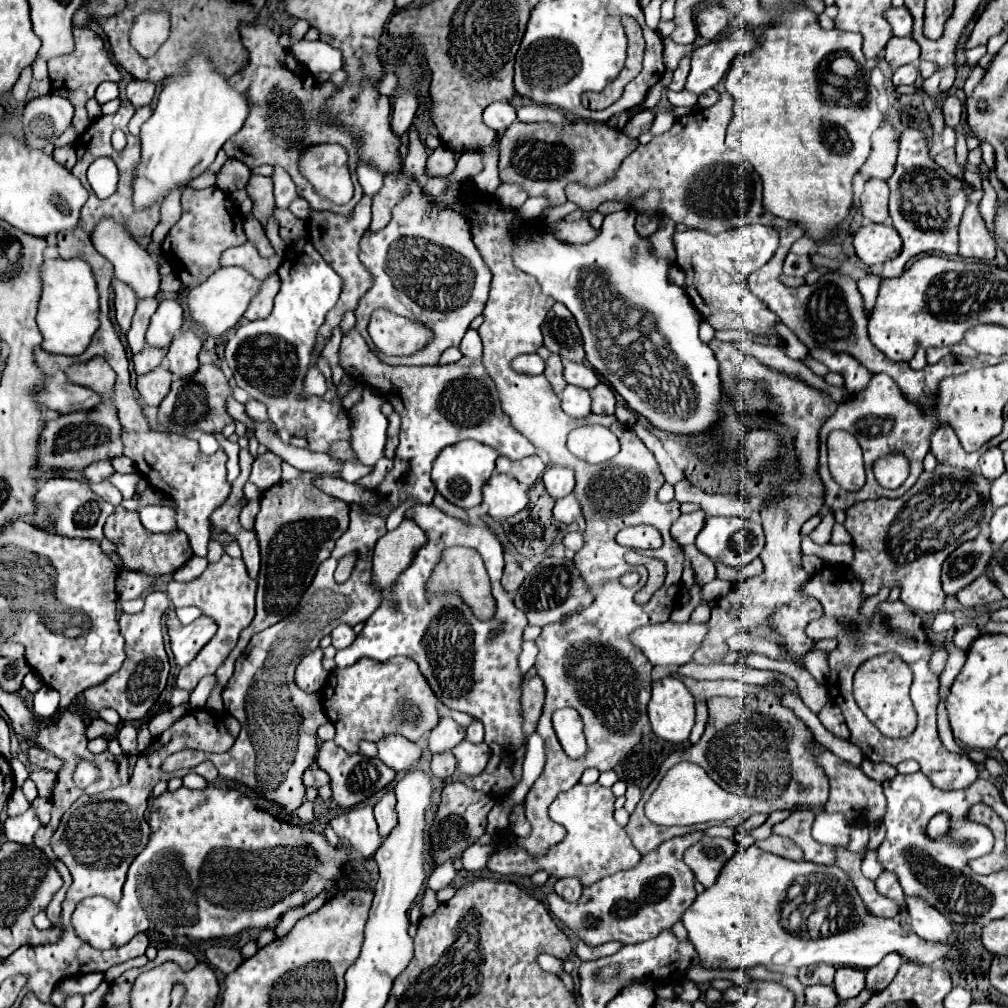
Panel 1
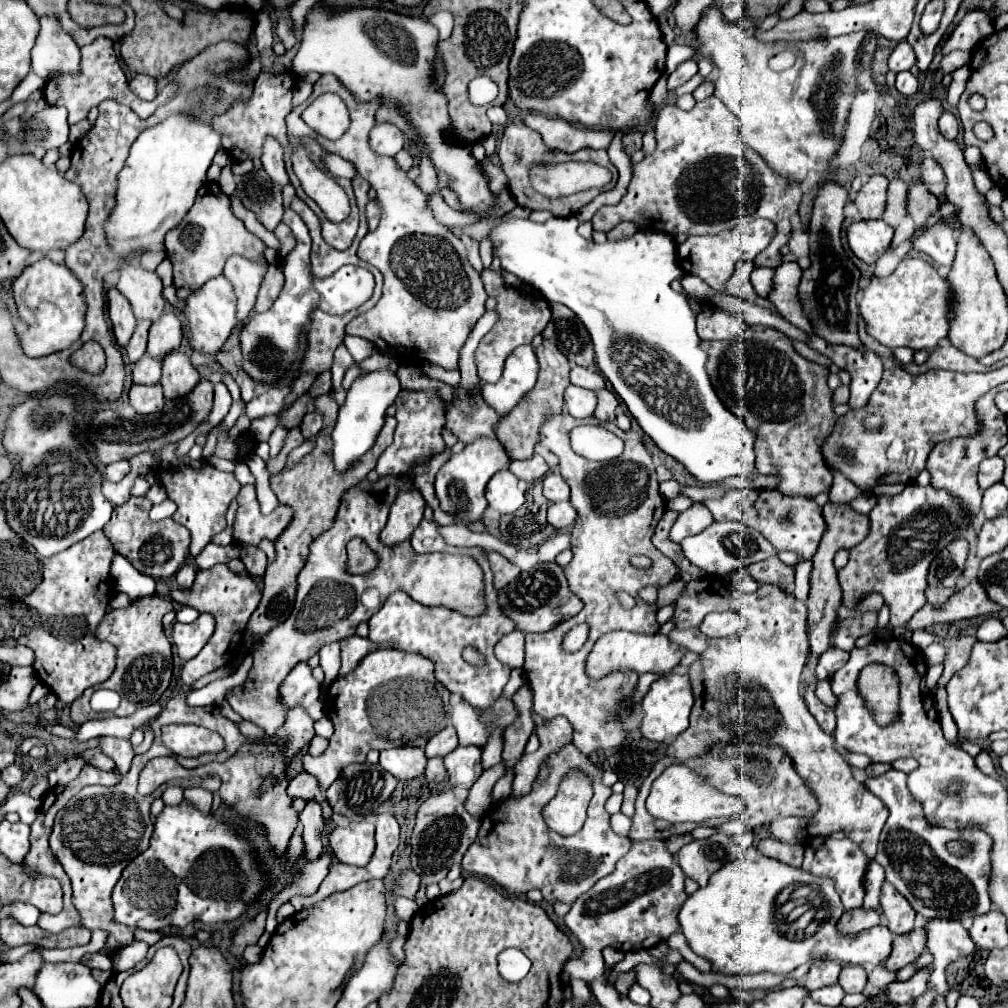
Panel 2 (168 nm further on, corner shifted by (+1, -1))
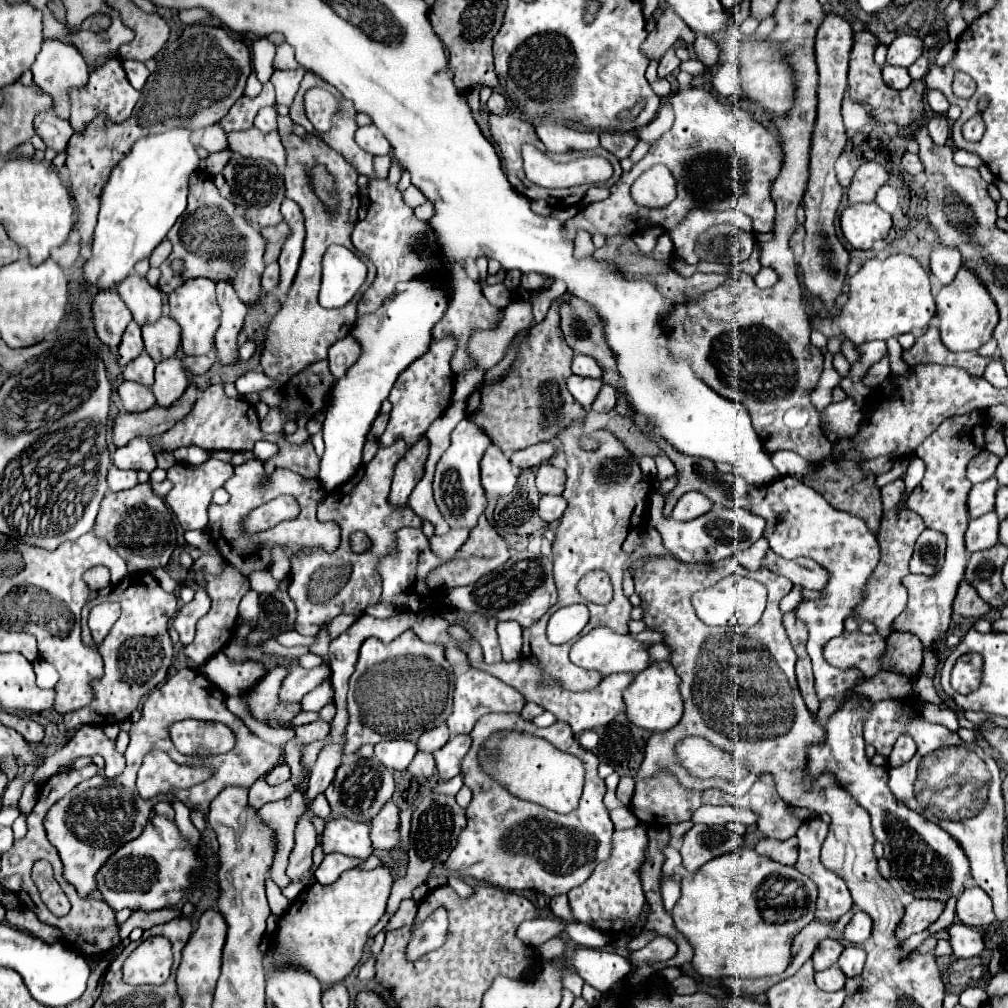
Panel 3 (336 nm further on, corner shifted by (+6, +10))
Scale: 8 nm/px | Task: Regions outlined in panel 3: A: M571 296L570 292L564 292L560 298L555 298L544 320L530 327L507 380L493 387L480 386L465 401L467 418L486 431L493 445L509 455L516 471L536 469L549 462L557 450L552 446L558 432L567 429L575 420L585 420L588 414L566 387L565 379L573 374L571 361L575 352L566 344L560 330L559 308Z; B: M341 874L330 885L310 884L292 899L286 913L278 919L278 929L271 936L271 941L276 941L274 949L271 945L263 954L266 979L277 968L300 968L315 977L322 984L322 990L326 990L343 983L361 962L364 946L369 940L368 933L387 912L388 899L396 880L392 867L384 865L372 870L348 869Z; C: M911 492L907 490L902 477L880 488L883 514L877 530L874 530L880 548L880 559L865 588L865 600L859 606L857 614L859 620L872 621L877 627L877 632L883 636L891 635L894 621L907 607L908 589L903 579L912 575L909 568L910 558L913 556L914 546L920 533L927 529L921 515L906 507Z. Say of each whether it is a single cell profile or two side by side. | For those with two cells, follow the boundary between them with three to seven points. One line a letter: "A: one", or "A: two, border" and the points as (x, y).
A: two, border (553, 441), (536, 442), (533, 445), (514, 450), (509, 455)
B: one
C: one

